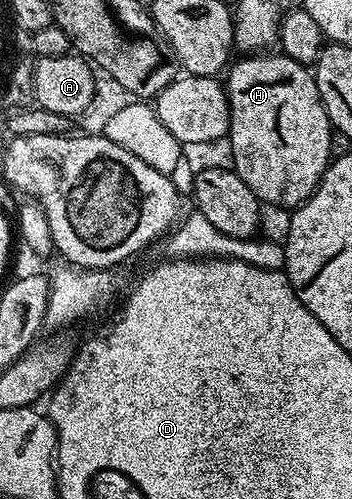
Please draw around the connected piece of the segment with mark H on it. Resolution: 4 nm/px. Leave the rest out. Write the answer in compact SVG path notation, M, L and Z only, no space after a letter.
M266 51L261 55L246 55L243 61L235 60L229 66L230 78L225 78L226 98L230 100L230 153L234 156L234 172L248 183L259 202L283 205L293 211L303 205L320 183L322 172L330 164L329 137L332 130L320 91L314 82L314 74L307 66L278 51Z

